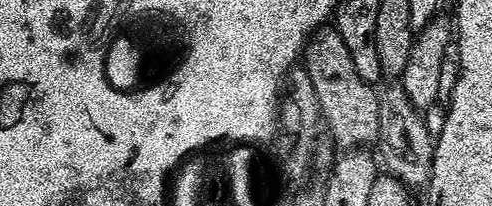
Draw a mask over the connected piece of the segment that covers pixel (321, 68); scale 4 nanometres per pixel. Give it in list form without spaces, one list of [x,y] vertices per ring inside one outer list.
[[[334,27],[317,29],[307,38],[301,65],[313,81],[322,124],[326,132],[327,129],[331,132],[330,140],[336,146],[339,144],[343,151],[374,146],[379,140],[379,93],[372,82],[357,75],[357,67],[353,67],[353,59],[349,56],[349,47],[345,47],[345,39],[341,39]]]

